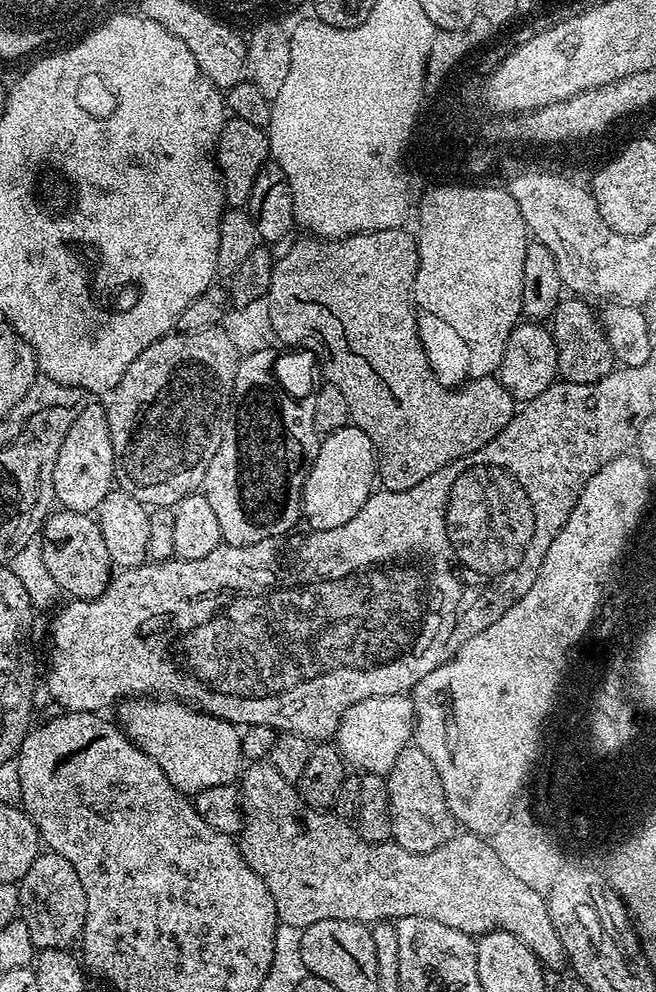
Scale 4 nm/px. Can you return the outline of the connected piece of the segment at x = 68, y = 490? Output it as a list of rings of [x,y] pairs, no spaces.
[[[85,403],[74,418],[74,426],[58,450],[58,462],[54,462],[54,474],[50,478],[52,492],[61,509],[65,512],[95,513],[102,498],[114,488],[114,446],[110,442],[110,426],[105,405]]]

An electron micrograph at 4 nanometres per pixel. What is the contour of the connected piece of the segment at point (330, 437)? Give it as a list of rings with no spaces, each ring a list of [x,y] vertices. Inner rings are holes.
[[[349,426],[327,433],[320,441],[320,449],[304,483],[302,516],[305,521],[308,519],[307,527],[321,532],[350,522],[372,495],[377,480],[376,451],[363,430]]]

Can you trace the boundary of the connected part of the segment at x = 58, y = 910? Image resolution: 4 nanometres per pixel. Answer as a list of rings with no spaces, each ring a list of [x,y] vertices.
[[[41,851],[30,866],[30,870],[26,870],[26,874],[18,881],[18,887],[20,890],[19,919],[26,922],[27,928],[30,929],[30,938],[34,938],[34,946],[37,950],[41,948],[72,950],[75,949],[75,944],[77,947],[81,943],[86,922],[86,890],[82,890],[82,881],[78,879],[74,866],[70,866],[70,862],[62,858],[62,854]]]

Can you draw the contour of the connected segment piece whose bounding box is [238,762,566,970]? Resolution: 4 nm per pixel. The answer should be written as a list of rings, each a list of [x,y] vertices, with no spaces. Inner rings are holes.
[[[252,762],[243,769],[242,775],[238,780],[240,790],[240,802],[244,810],[244,829],[240,831],[238,843],[240,845],[240,853],[242,858],[246,858],[246,862],[250,866],[250,870],[254,870],[254,874],[258,874],[258,878],[262,878],[262,882],[266,882],[266,890],[270,890],[270,898],[274,898],[274,906],[276,907],[276,919],[281,925],[289,924],[295,930],[303,930],[310,927],[314,922],[326,922],[327,920],[356,920],[360,924],[372,926],[377,921],[397,921],[402,918],[430,918],[434,922],[442,922],[442,926],[454,926],[454,930],[462,930],[468,936],[479,938],[488,932],[502,931],[514,934],[522,941],[545,969],[551,970],[561,963],[565,963],[566,957],[564,947],[562,946],[562,938],[558,938],[558,930],[554,930],[554,926],[550,922],[550,910],[548,909],[548,901],[545,893],[539,887],[520,882],[517,878],[512,879],[504,869],[500,867],[500,863],[496,860],[495,853],[497,849],[492,846],[486,846],[485,843],[479,844],[478,841],[472,839],[463,839],[459,834],[446,841],[442,846],[438,846],[432,852],[411,852],[402,846],[398,846],[395,842],[385,842],[383,844],[368,844],[365,840],[360,839],[359,832],[351,823],[348,824],[339,815],[331,816],[333,813],[328,810],[321,810],[310,807],[299,794],[297,785],[289,782],[286,778],[282,778],[282,774],[278,774],[278,770],[274,770],[274,766],[267,762]]]

